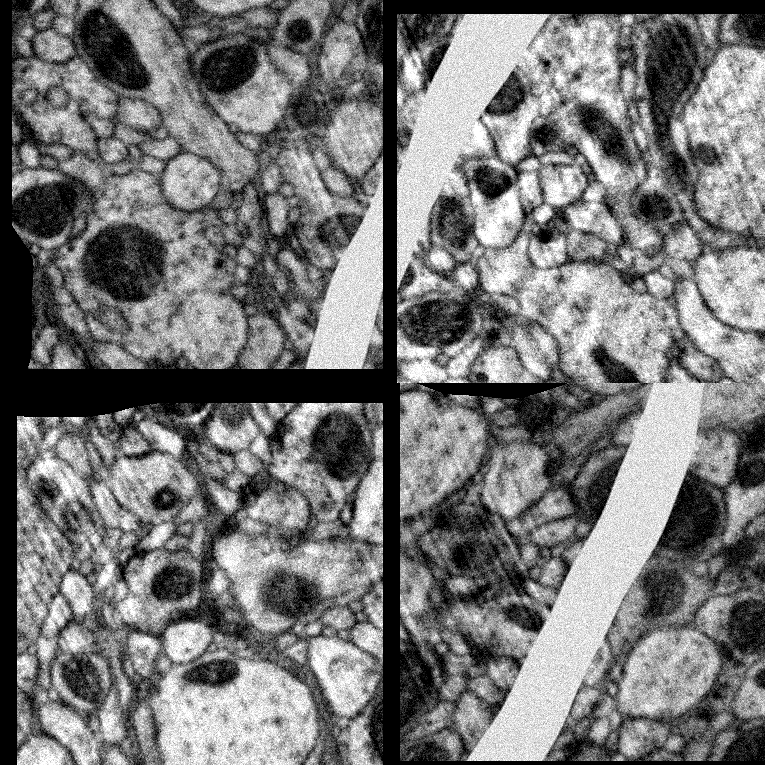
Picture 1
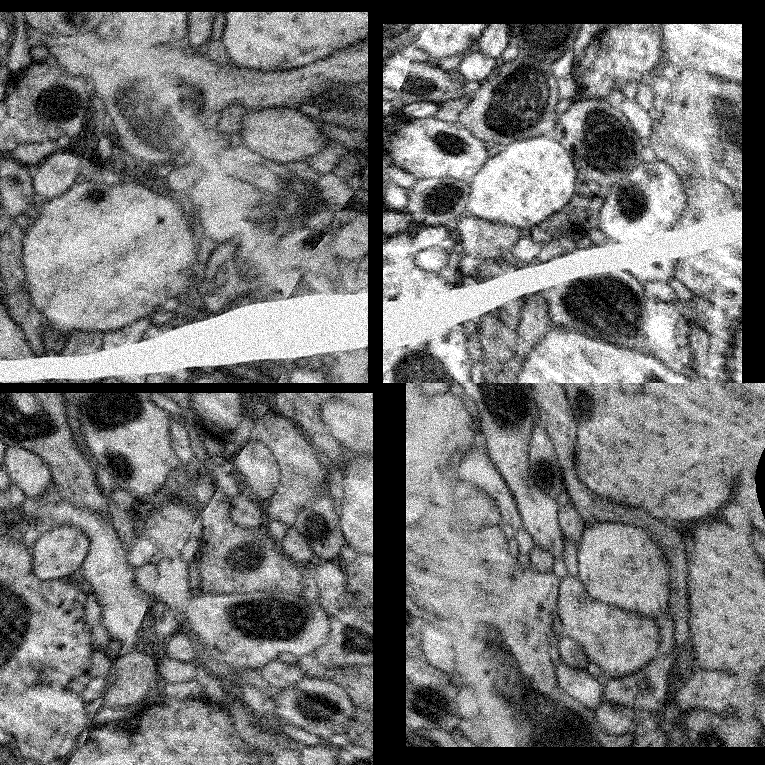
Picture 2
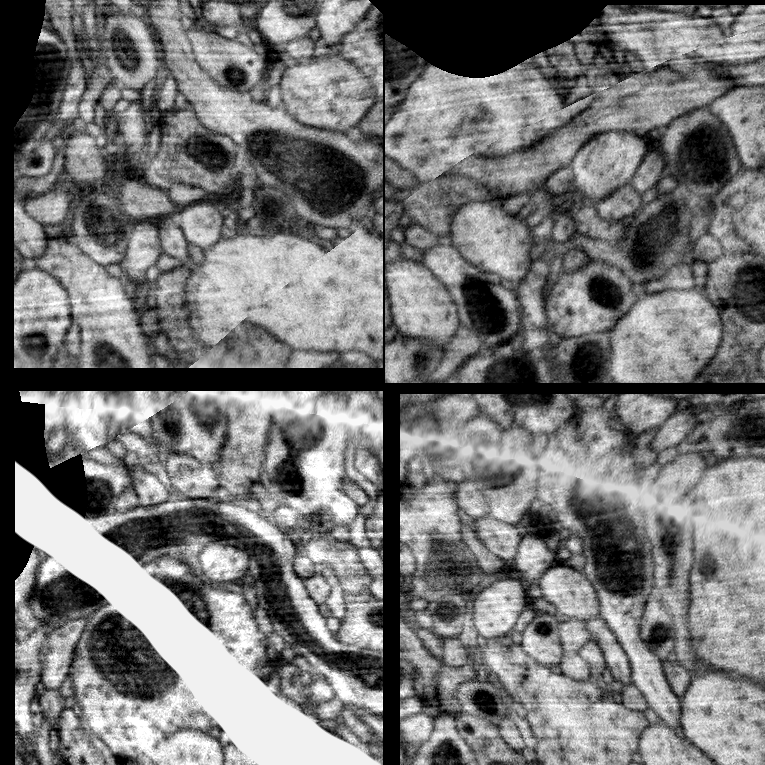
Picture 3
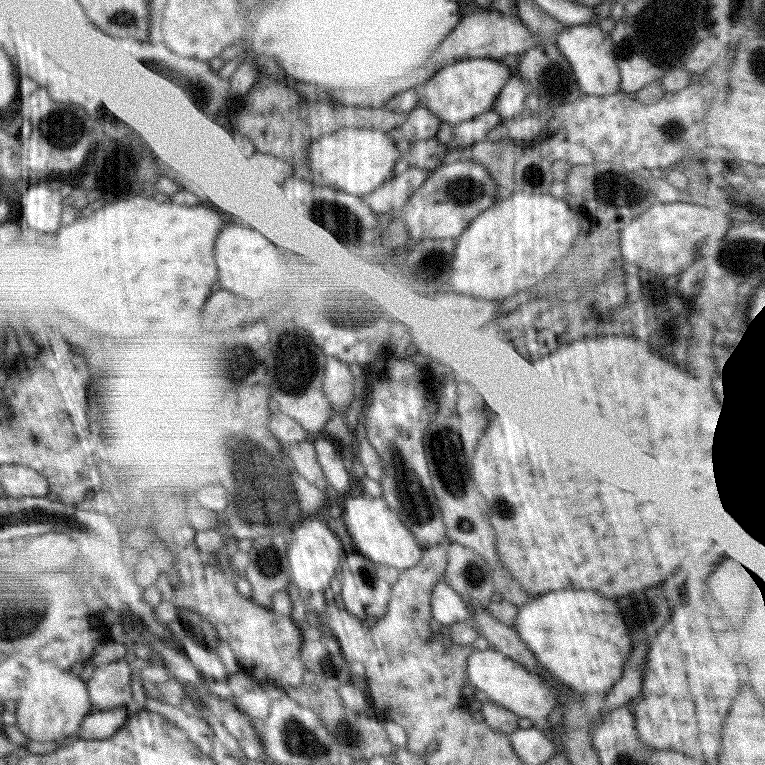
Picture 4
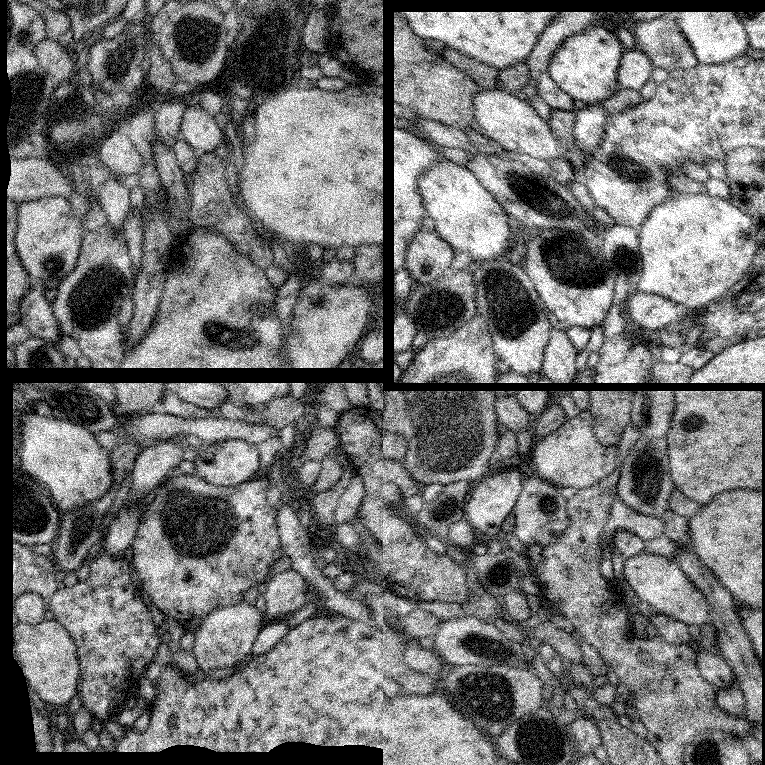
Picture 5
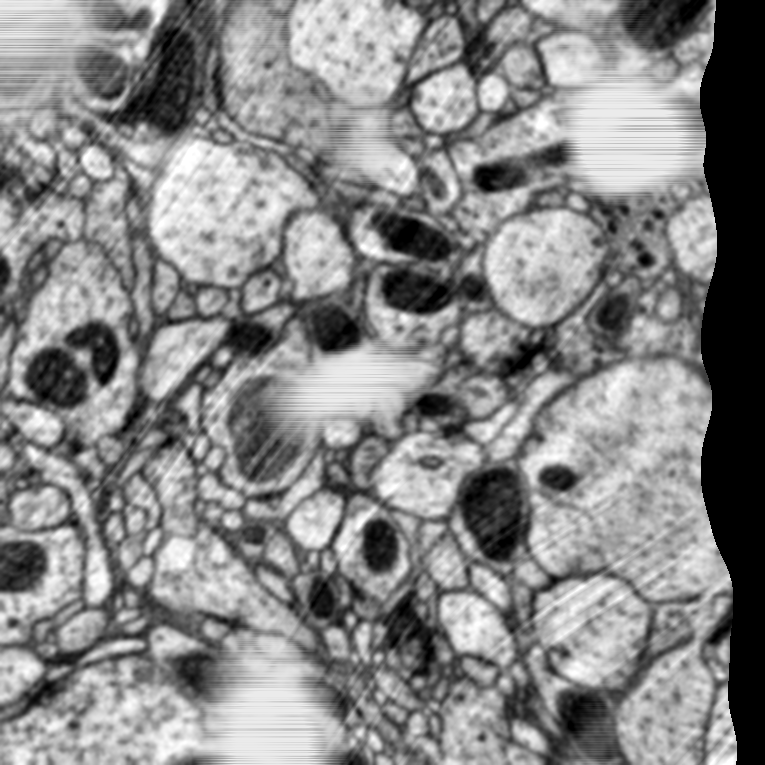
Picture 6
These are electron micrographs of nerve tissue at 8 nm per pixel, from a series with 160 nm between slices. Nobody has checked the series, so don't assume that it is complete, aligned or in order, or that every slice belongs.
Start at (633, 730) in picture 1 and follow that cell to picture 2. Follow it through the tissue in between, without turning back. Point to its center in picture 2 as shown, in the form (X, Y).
(485, 238)

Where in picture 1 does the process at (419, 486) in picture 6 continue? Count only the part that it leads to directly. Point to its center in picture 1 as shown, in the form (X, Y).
(562, 184)

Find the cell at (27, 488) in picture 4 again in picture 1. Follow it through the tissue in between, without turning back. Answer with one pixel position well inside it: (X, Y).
(133, 113)

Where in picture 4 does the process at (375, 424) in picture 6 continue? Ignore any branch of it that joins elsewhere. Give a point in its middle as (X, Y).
(338, 386)

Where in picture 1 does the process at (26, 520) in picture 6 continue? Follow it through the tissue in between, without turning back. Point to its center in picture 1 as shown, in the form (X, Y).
(191, 182)

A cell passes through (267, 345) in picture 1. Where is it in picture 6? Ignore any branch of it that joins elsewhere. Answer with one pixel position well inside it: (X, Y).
(81, 633)

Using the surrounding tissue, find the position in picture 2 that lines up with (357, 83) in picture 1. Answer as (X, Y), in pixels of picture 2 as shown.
(234, 444)

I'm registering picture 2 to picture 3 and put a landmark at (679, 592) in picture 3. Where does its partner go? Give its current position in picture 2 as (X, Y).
(565, 435)

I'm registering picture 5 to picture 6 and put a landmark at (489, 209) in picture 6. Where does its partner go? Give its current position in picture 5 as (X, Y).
(645, 193)

